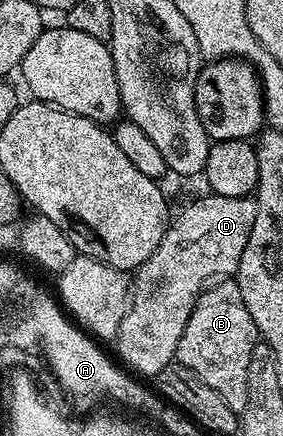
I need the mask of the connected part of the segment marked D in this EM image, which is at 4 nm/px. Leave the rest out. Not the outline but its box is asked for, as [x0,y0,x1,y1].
[114,193,256,377]

